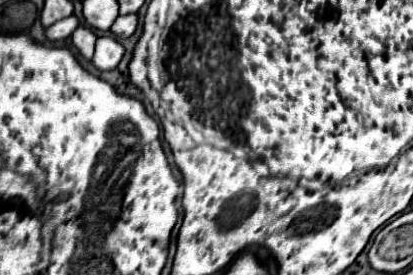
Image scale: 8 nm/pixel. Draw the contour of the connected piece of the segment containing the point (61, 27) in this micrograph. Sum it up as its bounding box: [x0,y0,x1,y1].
[45,16,79,42]

